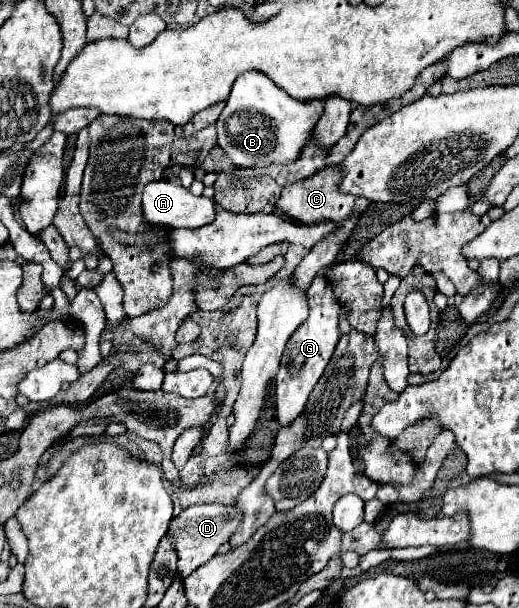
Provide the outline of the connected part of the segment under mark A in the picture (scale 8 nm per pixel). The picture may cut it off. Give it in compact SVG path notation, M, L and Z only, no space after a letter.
M153 181L143 191L143 215L151 225L199 229L215 219L215 201L207 197L195 197L189 189L175 185L173 181Z

